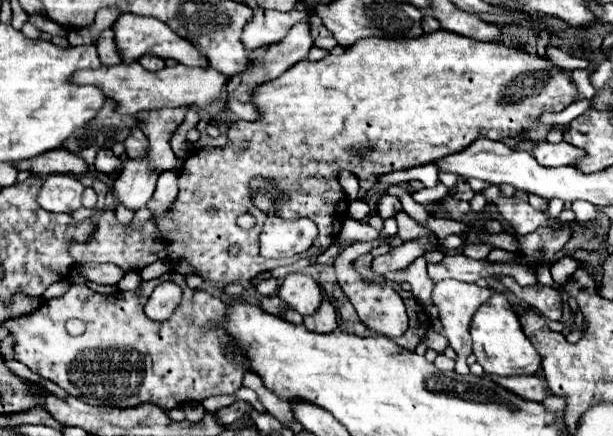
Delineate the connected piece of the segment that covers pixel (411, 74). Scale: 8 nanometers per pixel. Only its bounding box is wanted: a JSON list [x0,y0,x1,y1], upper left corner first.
[246,31,578,257]

